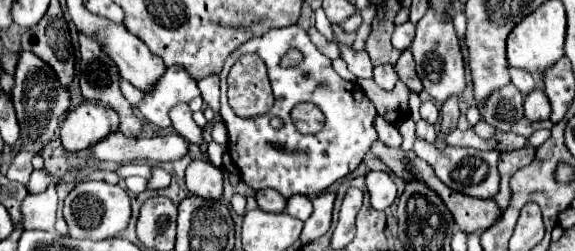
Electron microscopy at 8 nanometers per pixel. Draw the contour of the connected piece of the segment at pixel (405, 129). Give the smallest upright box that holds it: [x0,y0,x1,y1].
[399,118,415,150]

